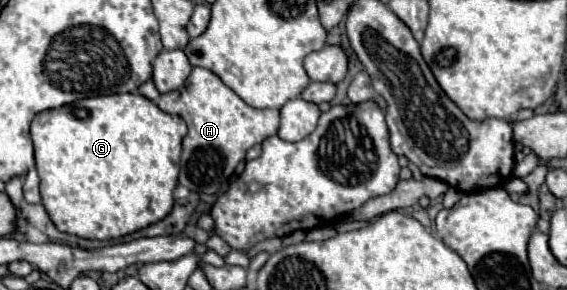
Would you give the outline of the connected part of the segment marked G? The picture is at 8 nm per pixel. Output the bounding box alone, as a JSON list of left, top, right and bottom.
[31,93,187,241]

